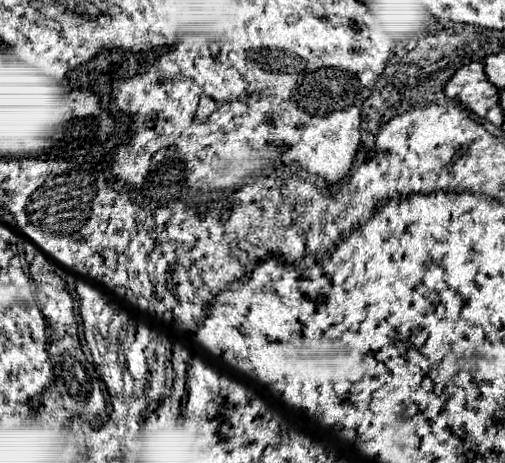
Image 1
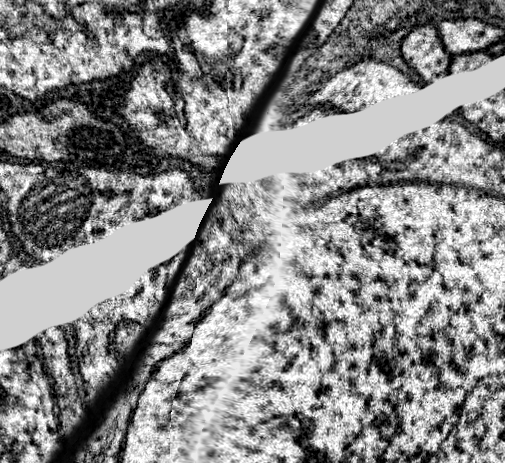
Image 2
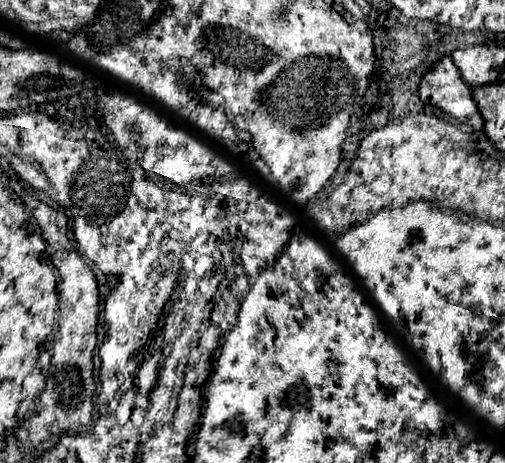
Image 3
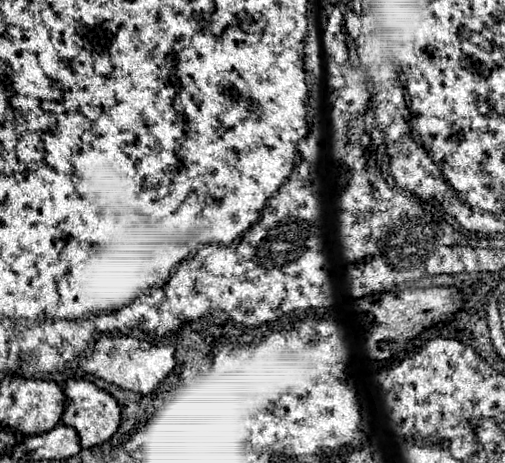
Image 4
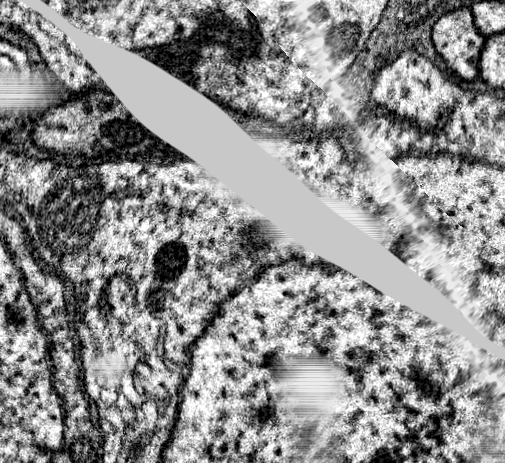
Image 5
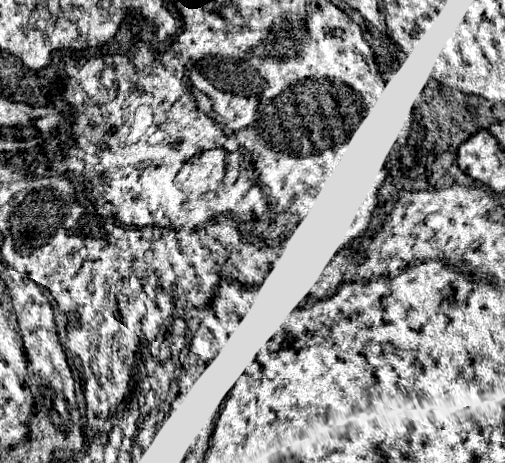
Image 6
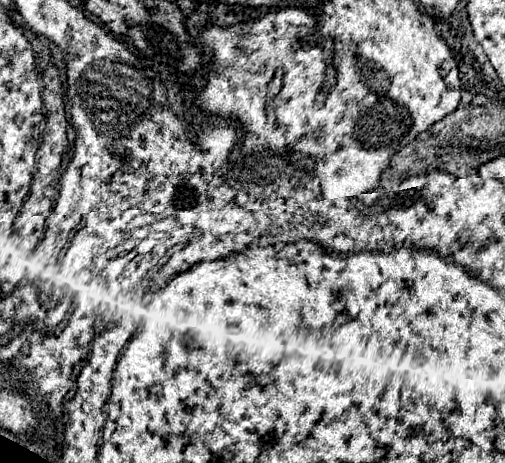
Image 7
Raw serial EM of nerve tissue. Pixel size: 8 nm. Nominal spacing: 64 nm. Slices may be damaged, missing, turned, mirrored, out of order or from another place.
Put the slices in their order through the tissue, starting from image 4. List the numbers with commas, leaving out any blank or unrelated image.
4, 5, 2, 7, 1, 3, 6

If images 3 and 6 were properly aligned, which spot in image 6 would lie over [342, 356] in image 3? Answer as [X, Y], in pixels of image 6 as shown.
[319, 417]

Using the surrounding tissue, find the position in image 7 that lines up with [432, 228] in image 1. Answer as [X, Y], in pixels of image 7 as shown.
[440, 295]

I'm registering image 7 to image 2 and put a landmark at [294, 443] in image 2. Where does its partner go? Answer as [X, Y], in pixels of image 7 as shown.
[256, 442]

